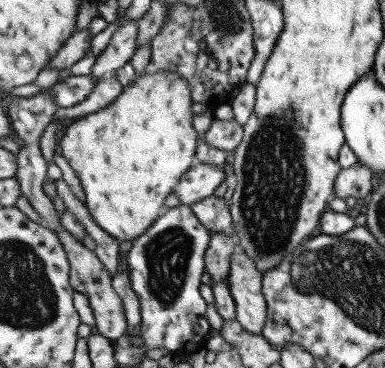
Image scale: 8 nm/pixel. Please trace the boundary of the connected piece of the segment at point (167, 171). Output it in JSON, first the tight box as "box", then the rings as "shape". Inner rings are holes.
{"box":[60,65,199,240],"shape":[[[148,65],[145,76],[125,86],[118,100],[108,107],[80,117],[67,128],[60,139],[62,155],[76,172],[85,194],[85,203],[100,227],[108,234],[124,240],[141,237],[166,208],[166,198],[174,192],[182,178],[197,163],[199,134],[194,126],[194,101],[190,83],[176,71]]]}

